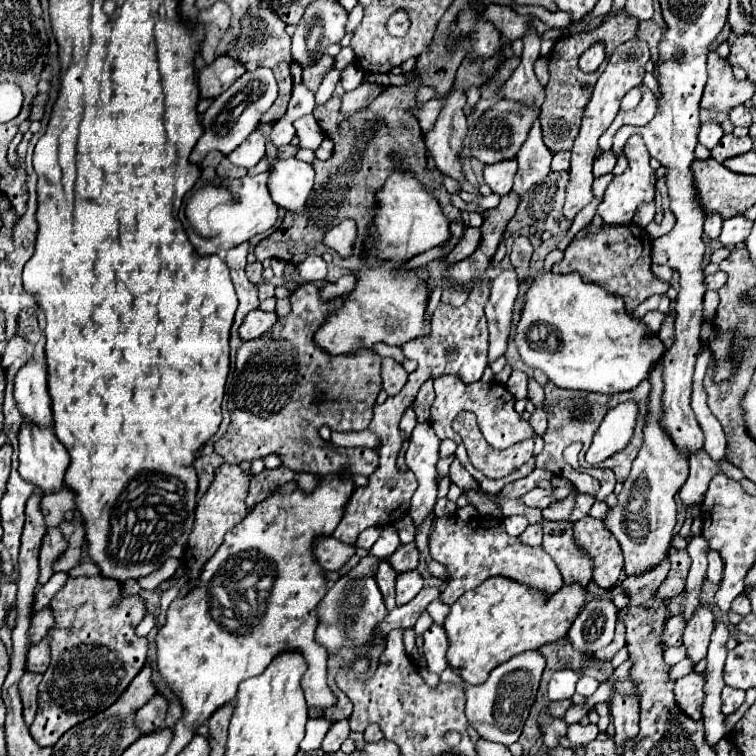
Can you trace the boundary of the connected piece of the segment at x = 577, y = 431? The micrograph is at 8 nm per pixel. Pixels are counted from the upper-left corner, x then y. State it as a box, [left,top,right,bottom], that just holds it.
[535,383,637,495]

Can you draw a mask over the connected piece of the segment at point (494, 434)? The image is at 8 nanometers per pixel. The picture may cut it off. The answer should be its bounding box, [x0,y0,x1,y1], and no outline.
[429,375,533,449]

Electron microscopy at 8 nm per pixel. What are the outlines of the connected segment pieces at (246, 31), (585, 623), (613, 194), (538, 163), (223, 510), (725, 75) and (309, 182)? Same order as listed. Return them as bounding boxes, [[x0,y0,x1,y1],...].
[[227,7,291,121],[567,599,617,653],[597,137,655,225],[513,121,553,195],[185,459,263,577],[701,51,755,115],[271,157,315,213]]

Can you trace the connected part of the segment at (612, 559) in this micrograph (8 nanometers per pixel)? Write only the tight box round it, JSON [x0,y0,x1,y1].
[575,517,623,589]

